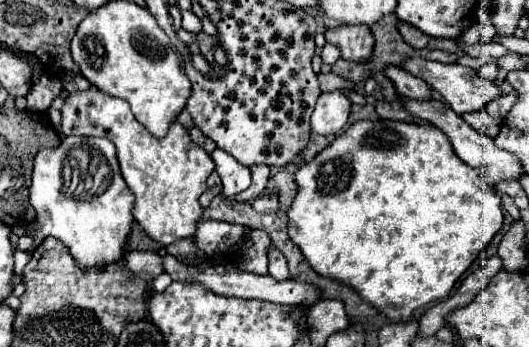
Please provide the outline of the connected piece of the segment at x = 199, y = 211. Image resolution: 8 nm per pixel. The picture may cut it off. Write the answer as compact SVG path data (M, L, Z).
M97 88L71 94L65 100L61 116L65 136L105 136L115 144L121 174L129 190L135 194L133 218L151 240L163 246L185 238L193 240L197 224L203 220L203 206L199 204L199 196L205 192L205 182L215 164L203 148L193 144L189 132L179 122L173 122L167 136L159 140L137 122L127 102L111 98Z

